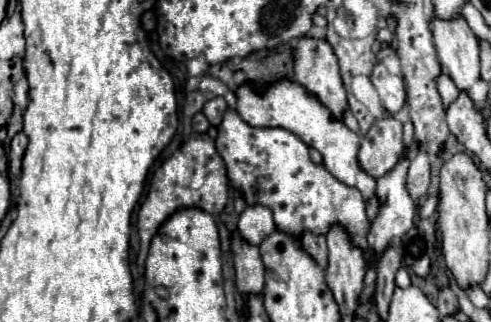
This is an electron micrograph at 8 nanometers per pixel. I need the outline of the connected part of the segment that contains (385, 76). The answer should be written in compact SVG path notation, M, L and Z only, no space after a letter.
M378 63L378 65L372 69L370 81L372 81L372 85L376 87L376 91L378 91L378 95L380 95L382 107L384 107L388 113L400 111L400 107L402 107L404 101L406 101L404 79L402 79L400 75L392 75L392 73L386 69L386 65Z

